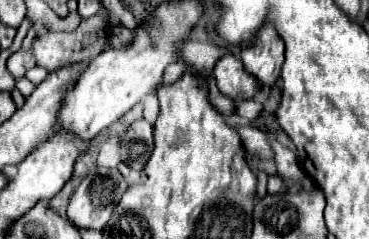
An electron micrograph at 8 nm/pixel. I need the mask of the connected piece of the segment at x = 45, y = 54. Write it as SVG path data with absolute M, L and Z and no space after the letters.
M106 16L88 18L88 36L78 28L74 32L44 32L32 42L32 54L38 66L48 72L76 64L90 62L106 44Z

